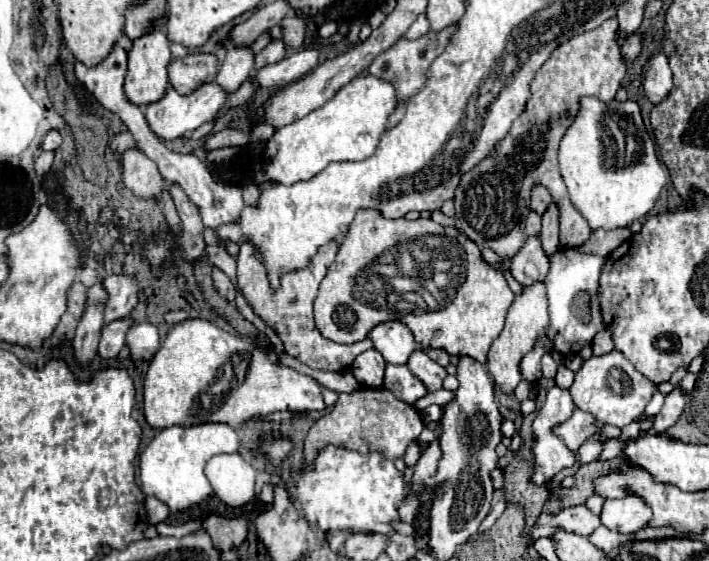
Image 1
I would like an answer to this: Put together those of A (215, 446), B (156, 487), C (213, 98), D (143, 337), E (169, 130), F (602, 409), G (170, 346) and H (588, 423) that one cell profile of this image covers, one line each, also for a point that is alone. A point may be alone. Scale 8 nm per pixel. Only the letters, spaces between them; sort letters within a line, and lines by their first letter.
A B
C E
D
F
G
H

